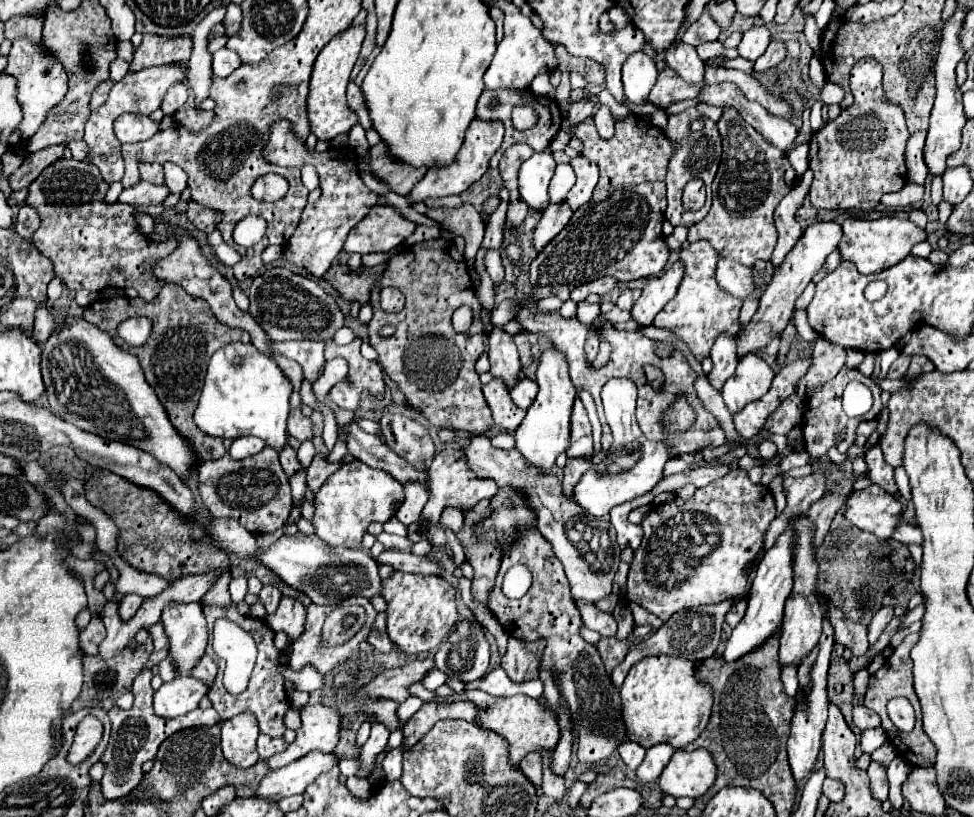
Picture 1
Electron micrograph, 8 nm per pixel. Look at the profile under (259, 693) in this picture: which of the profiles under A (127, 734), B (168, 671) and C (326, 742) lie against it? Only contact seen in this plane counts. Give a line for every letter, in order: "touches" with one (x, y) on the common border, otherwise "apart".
A: touches (217, 713)
B: apart
C: touches (279, 752)

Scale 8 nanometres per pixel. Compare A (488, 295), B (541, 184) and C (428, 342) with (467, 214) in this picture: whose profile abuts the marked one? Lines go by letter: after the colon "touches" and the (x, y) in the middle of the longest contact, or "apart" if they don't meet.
A: touches (476, 254)
B: apart
C: touches (465, 261)

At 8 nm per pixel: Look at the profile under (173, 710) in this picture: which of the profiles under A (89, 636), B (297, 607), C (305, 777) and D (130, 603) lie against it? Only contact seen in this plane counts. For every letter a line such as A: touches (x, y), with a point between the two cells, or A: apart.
A: apart
B: apart
C: apart
D: apart

